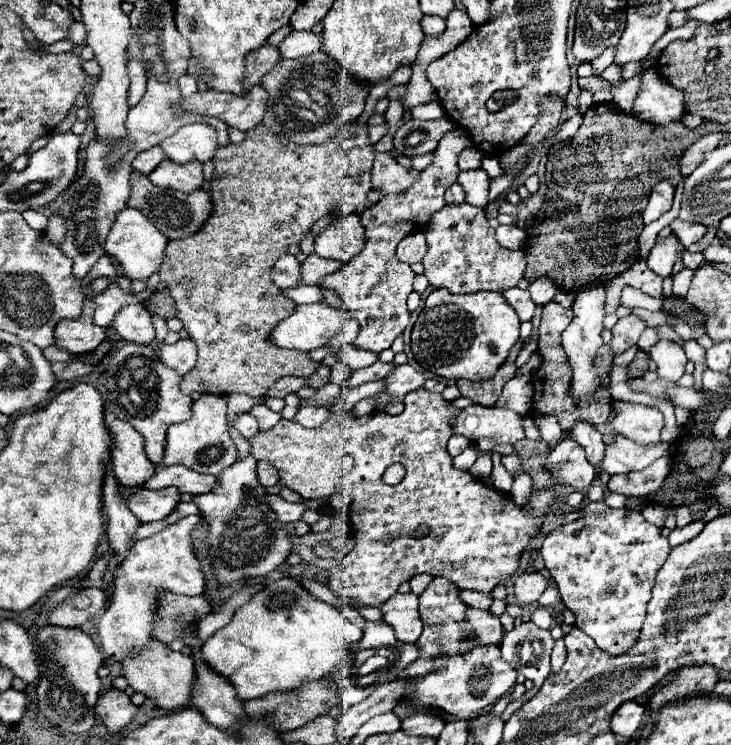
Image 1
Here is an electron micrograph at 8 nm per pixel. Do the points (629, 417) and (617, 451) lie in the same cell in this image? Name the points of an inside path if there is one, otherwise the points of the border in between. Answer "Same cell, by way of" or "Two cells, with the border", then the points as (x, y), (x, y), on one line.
Two cells, with the border (615, 435), (621, 434), (622, 436), (625, 436), (626, 438), (633, 440), (636, 444), (641, 445), (650, 445), (661, 441)

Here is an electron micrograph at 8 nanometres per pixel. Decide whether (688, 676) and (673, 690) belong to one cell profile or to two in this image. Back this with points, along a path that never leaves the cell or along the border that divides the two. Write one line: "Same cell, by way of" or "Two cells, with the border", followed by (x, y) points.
Same cell, by way of (683, 686)

